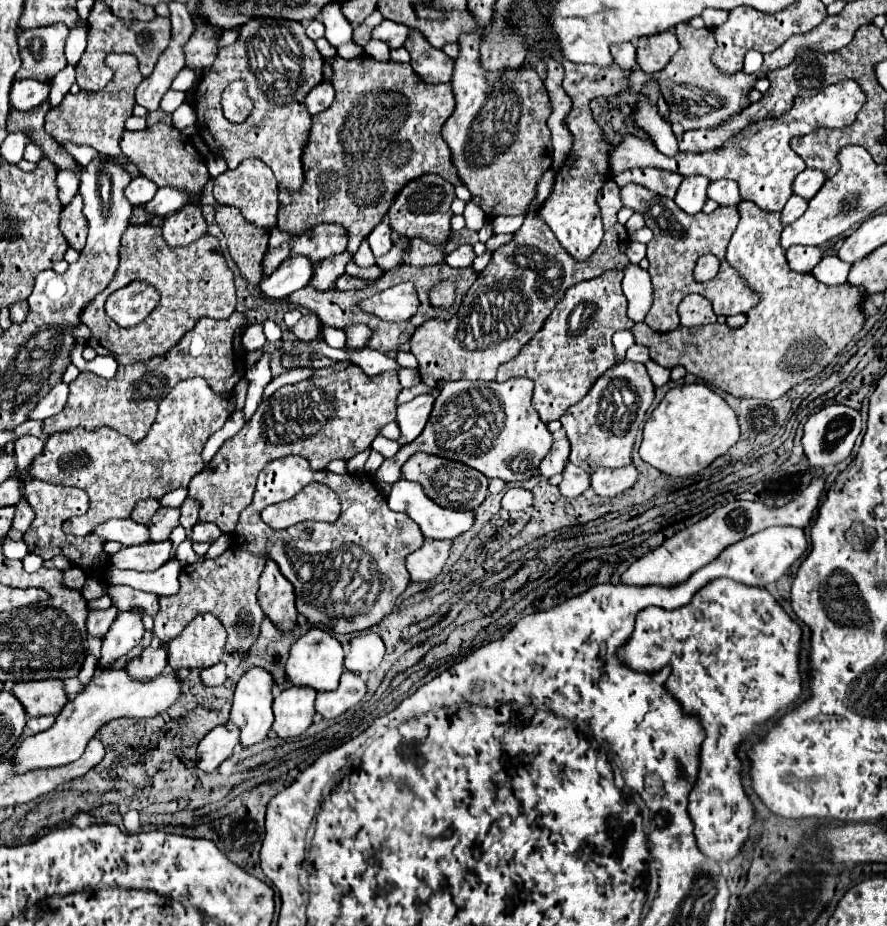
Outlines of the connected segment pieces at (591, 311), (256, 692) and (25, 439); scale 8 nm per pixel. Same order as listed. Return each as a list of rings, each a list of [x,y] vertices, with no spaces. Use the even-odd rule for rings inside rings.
[[[605,272],[571,286],[533,340],[529,340],[513,360],[499,366],[497,382],[519,376],[535,382],[533,408],[545,424],[561,418],[565,410],[577,404],[593,382],[615,364],[615,346],[611,338],[615,332],[629,330],[635,324],[627,316],[627,298],[621,290],[621,278],[623,272]]]
[[[259,666],[249,668],[241,676],[241,680],[237,682],[237,688],[235,688],[235,694],[233,694],[233,706],[231,706],[229,722],[235,724],[237,728],[241,728],[241,744],[243,746],[251,746],[251,744],[257,744],[257,742],[267,738],[267,734],[269,734],[269,730],[273,726],[273,712],[271,712],[273,686],[275,686],[273,674],[267,672],[265,668],[259,668]]]
[[[19,436],[15,438],[15,456],[17,456],[17,470],[25,470],[29,468],[29,462],[41,454],[43,450],[43,440],[35,438],[35,436]]]

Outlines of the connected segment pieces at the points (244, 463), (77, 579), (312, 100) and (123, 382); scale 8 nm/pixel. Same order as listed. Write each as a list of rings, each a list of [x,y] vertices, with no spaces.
[[[349,364],[345,370],[333,372],[331,376],[319,378],[319,380],[301,380],[291,386],[279,388],[269,400],[263,400],[259,408],[255,410],[253,418],[231,438],[227,440],[213,460],[209,462],[209,468],[205,468],[201,474],[197,474],[189,482],[189,496],[201,502],[199,520],[213,522],[219,526],[223,534],[231,534],[237,526],[241,510],[245,510],[255,492],[255,482],[263,466],[275,458],[283,458],[289,454],[299,454],[309,460],[311,470],[323,470],[329,462],[341,458],[349,460],[355,454],[363,452],[371,446],[375,436],[379,434],[379,428],[387,422],[395,420],[395,408],[397,408],[397,396],[401,392],[399,378],[395,370],[381,372],[377,376],[367,376],[357,364]]]
[[[79,568],[65,570],[63,574],[65,574],[63,582],[65,582],[67,586],[71,586],[71,588],[81,588],[81,586],[83,586],[83,582],[85,582],[85,572],[81,572]]]
[[[323,80],[321,84],[317,84],[317,86],[307,94],[305,104],[307,104],[307,110],[309,110],[311,114],[319,114],[321,110],[329,108],[329,106],[333,104],[333,100],[335,100],[333,84],[329,84],[329,82]]]
[[[235,310],[225,320],[201,318],[195,328],[189,330],[167,354],[155,356],[147,362],[119,366],[117,374],[111,380],[105,380],[93,372],[81,372],[77,380],[69,384],[71,388],[65,410],[45,420],[45,436],[59,430],[73,430],[77,426],[83,426],[87,430],[109,426],[127,436],[131,442],[141,442],[155,420],[157,404],[173,390],[177,382],[191,376],[201,376],[213,392],[221,394],[233,390],[233,386],[245,374],[245,348],[241,344],[241,336],[247,326],[249,320],[245,312],[239,310]]]

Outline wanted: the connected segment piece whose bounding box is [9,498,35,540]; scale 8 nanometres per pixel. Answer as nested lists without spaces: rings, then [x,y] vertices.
[[[21,498],[15,508],[17,508],[17,512],[15,512],[15,526],[9,532],[9,538],[11,540],[23,540],[25,532],[31,528],[31,522],[33,522],[35,514],[33,514],[33,506],[25,498]]]

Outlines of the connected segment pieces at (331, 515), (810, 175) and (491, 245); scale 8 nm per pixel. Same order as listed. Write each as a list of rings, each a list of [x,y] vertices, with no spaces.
[[[311,482],[305,490],[301,490],[293,498],[267,506],[265,524],[269,524],[275,530],[283,530],[305,520],[335,522],[337,514],[339,514],[337,494],[320,483]]]
[[[807,168],[801,174],[797,174],[797,178],[793,180],[793,194],[811,200],[817,194],[817,190],[823,186],[823,182],[825,182],[825,174]]]
[[[495,234],[495,236],[491,236],[491,238],[485,242],[485,246],[487,246],[489,252],[495,252],[497,248],[509,244],[511,238],[513,238],[513,234]]]

